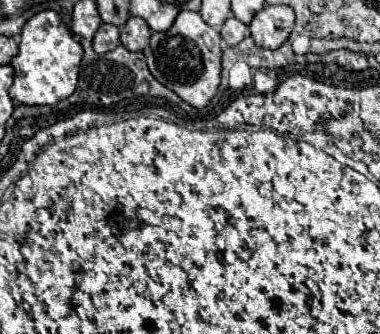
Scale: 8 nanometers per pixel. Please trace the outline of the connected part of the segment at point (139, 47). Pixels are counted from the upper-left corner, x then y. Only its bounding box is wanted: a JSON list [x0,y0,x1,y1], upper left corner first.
[120,16,150,52]

